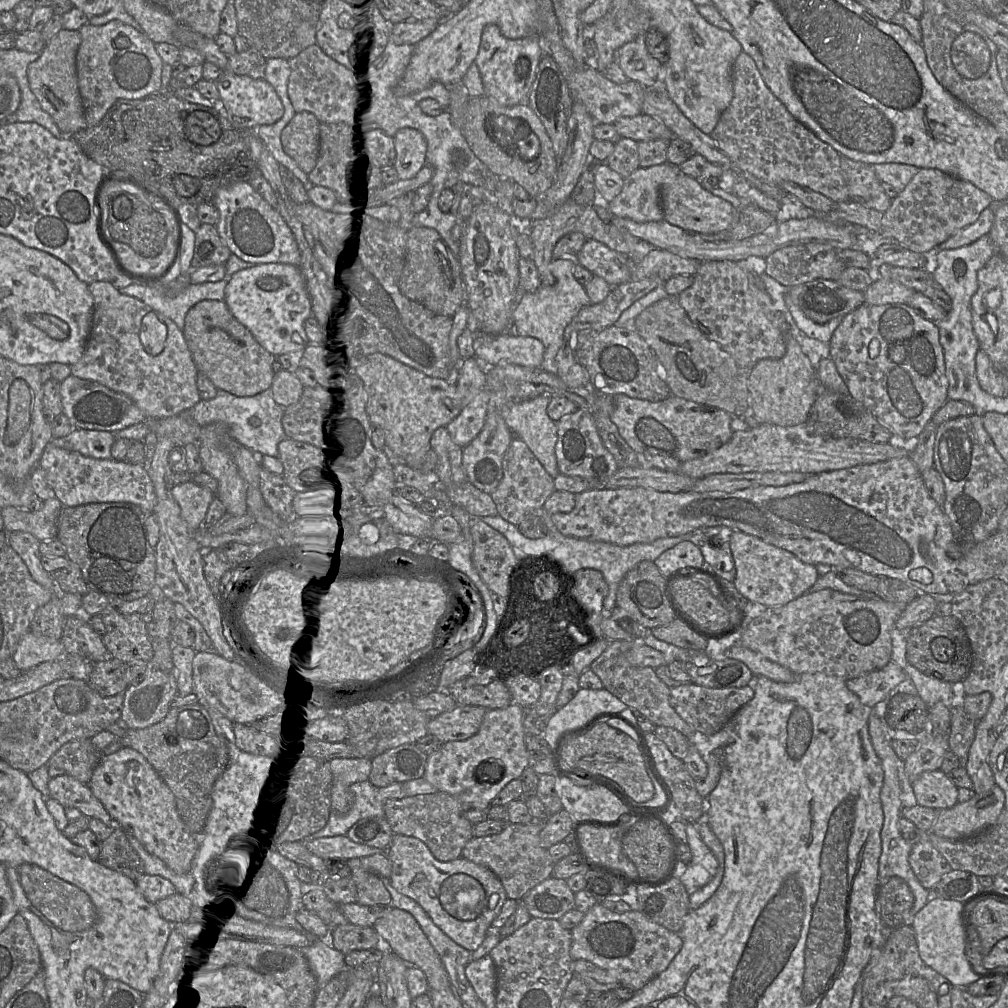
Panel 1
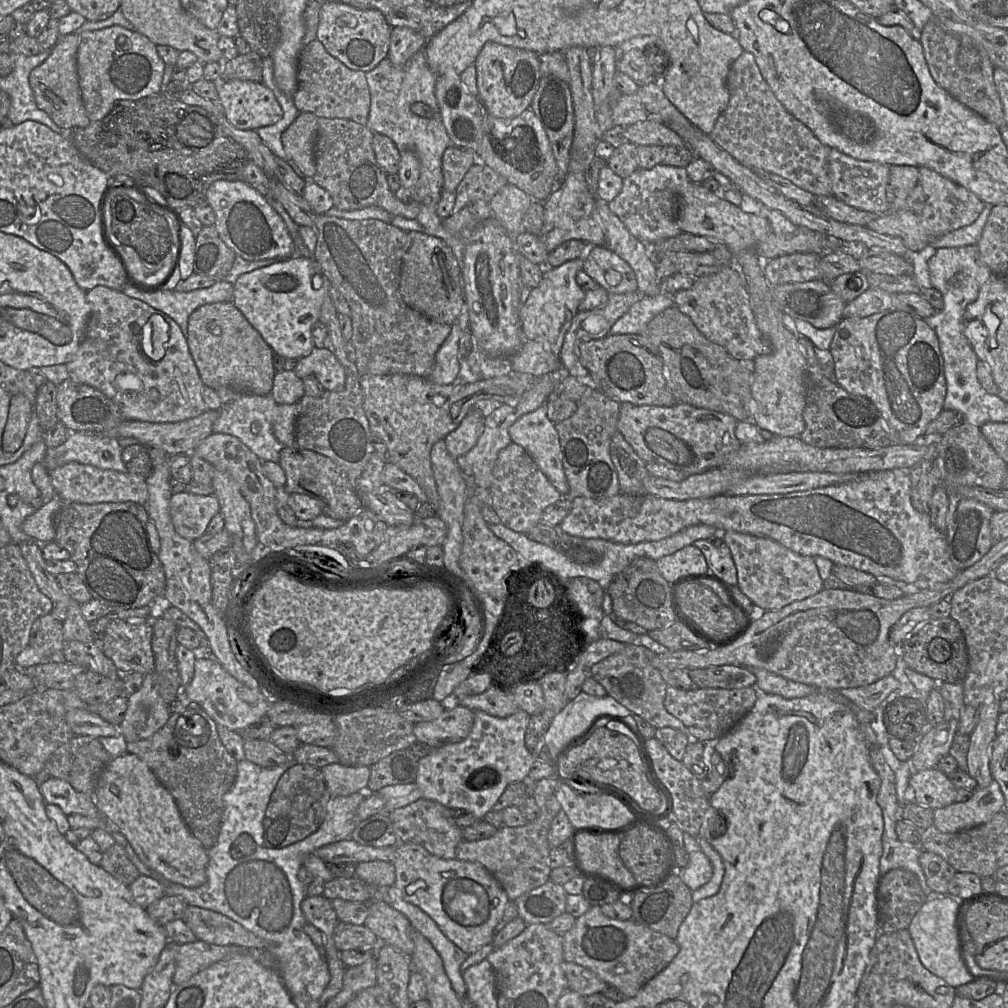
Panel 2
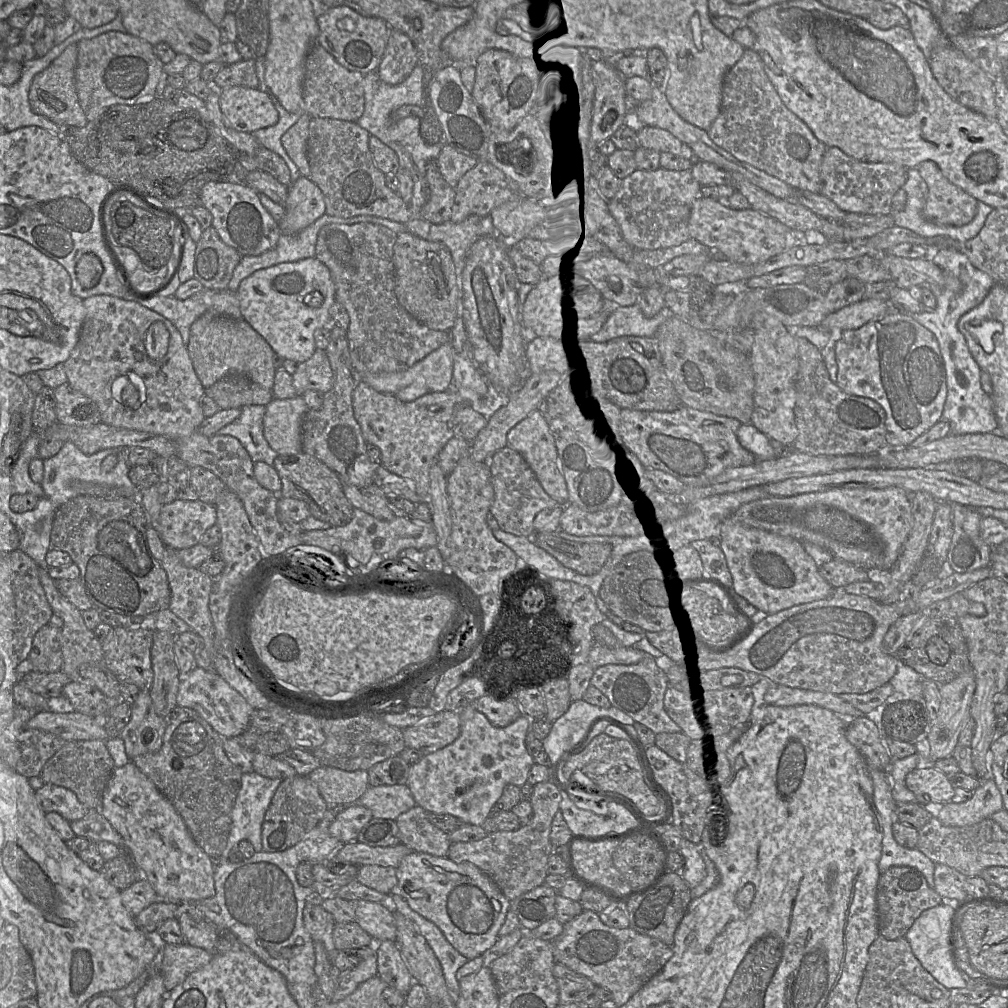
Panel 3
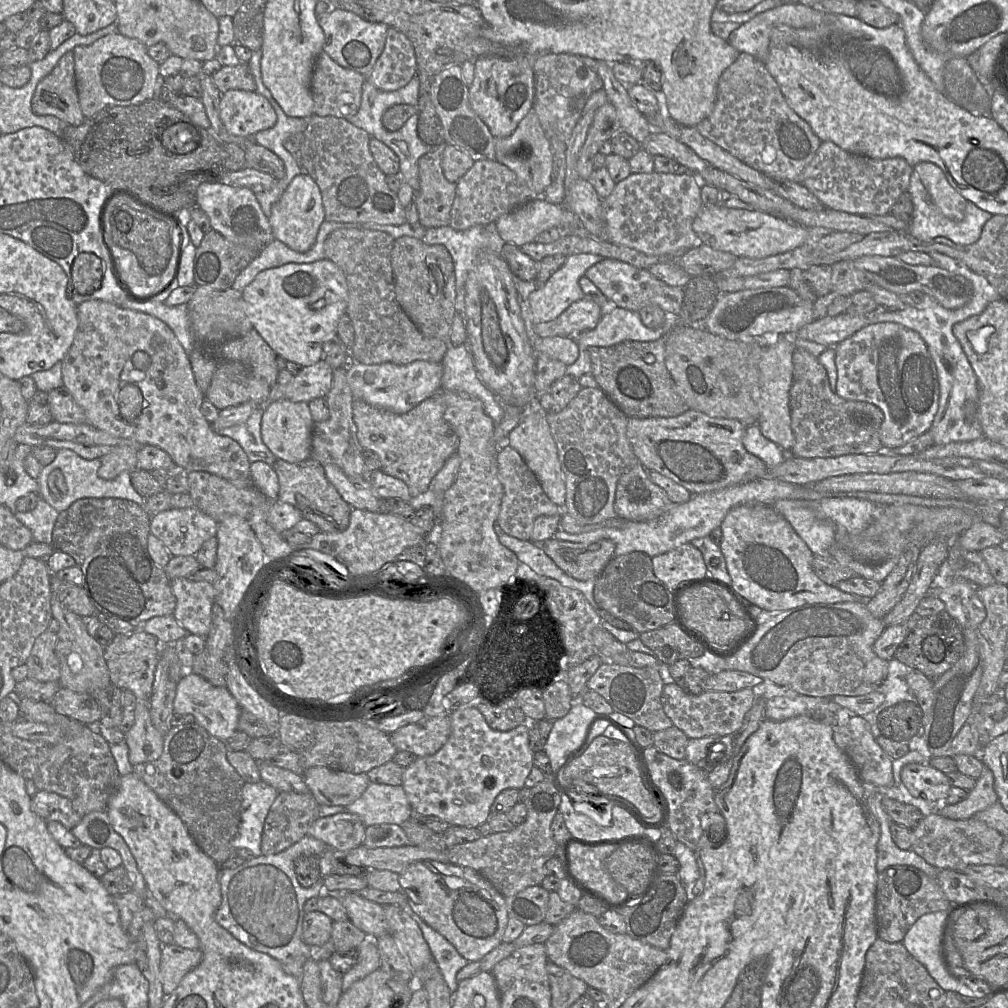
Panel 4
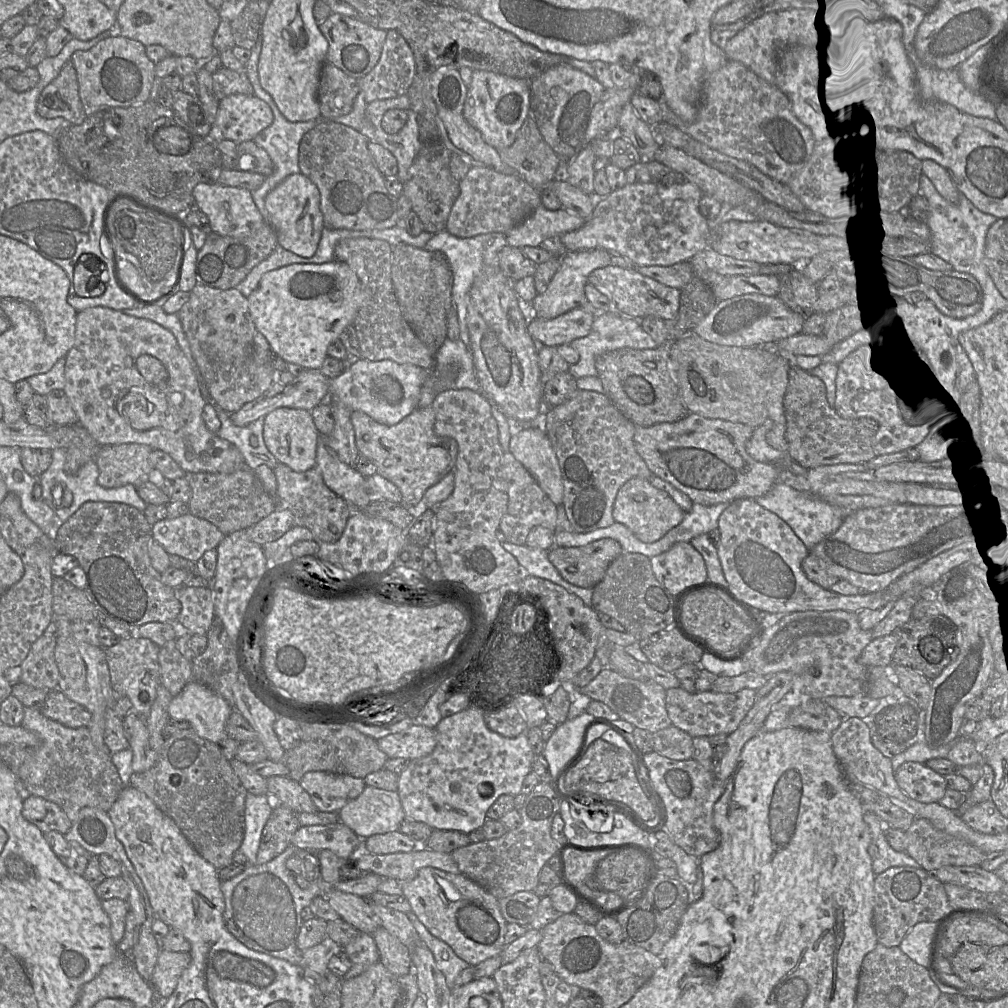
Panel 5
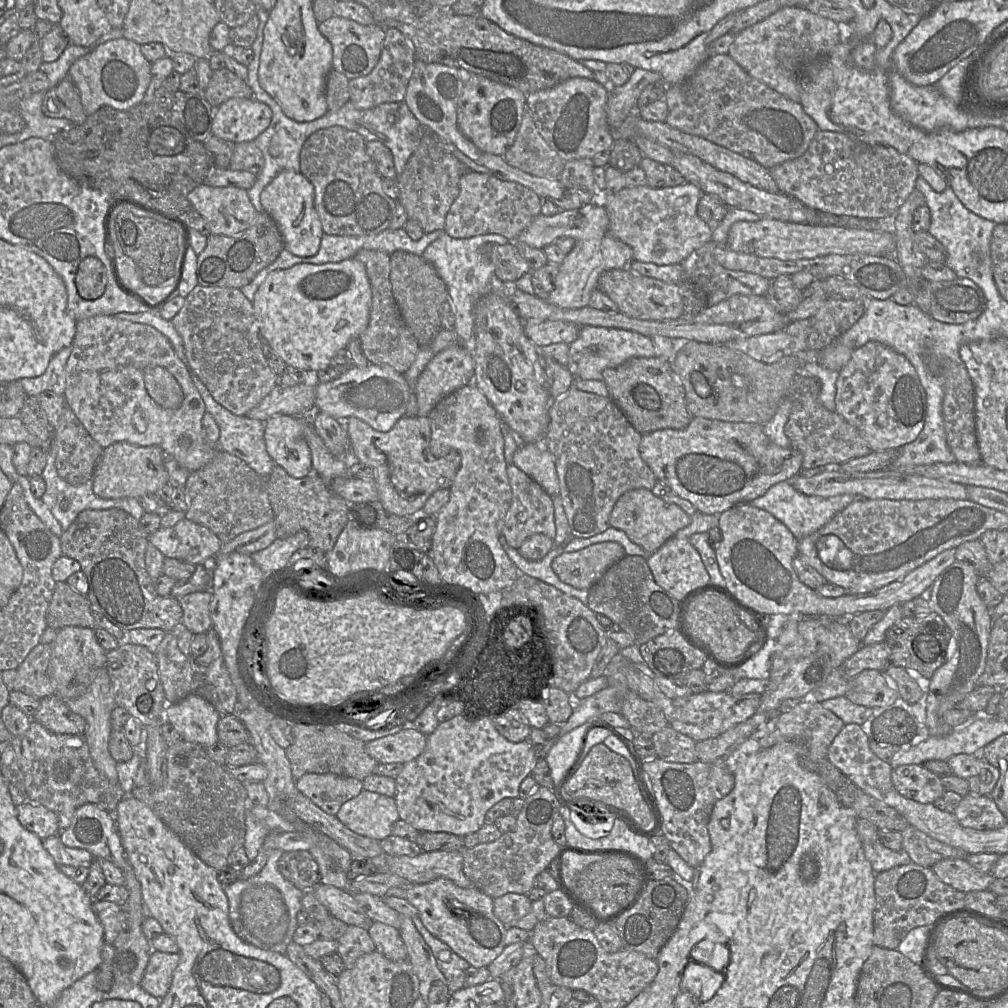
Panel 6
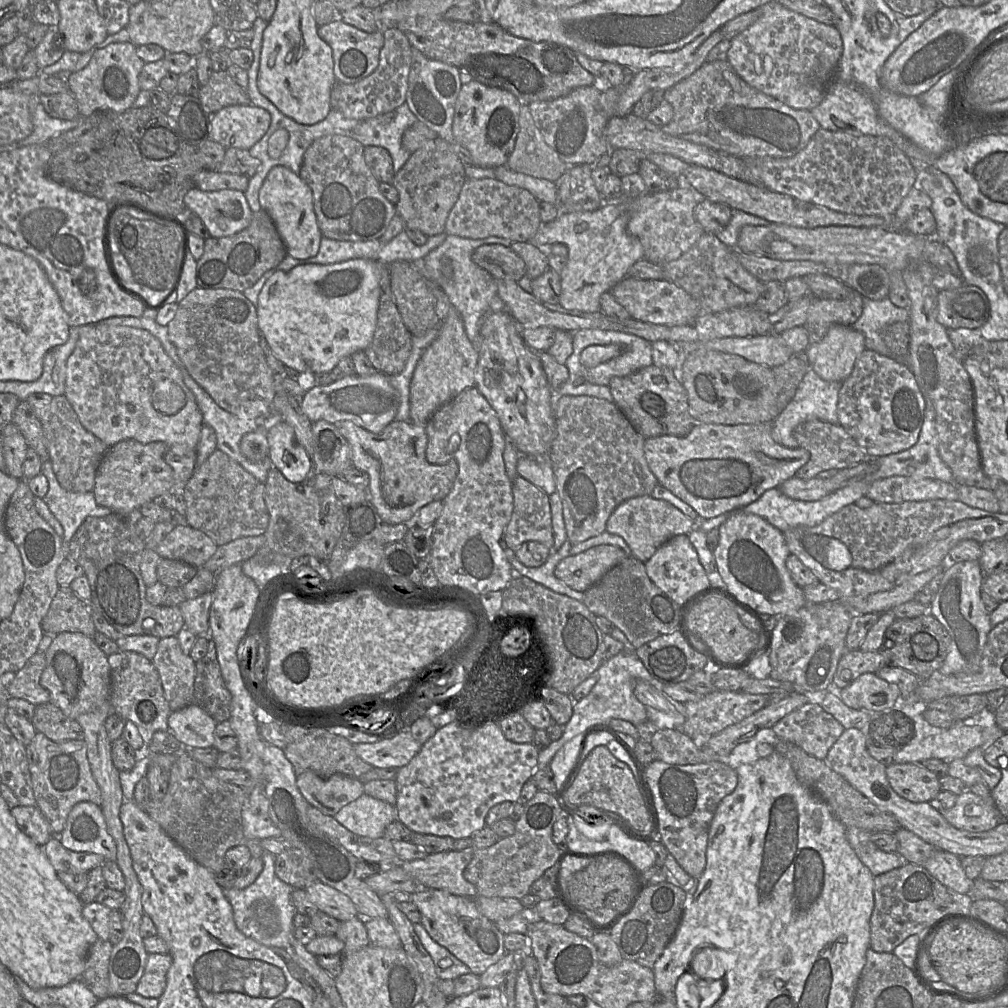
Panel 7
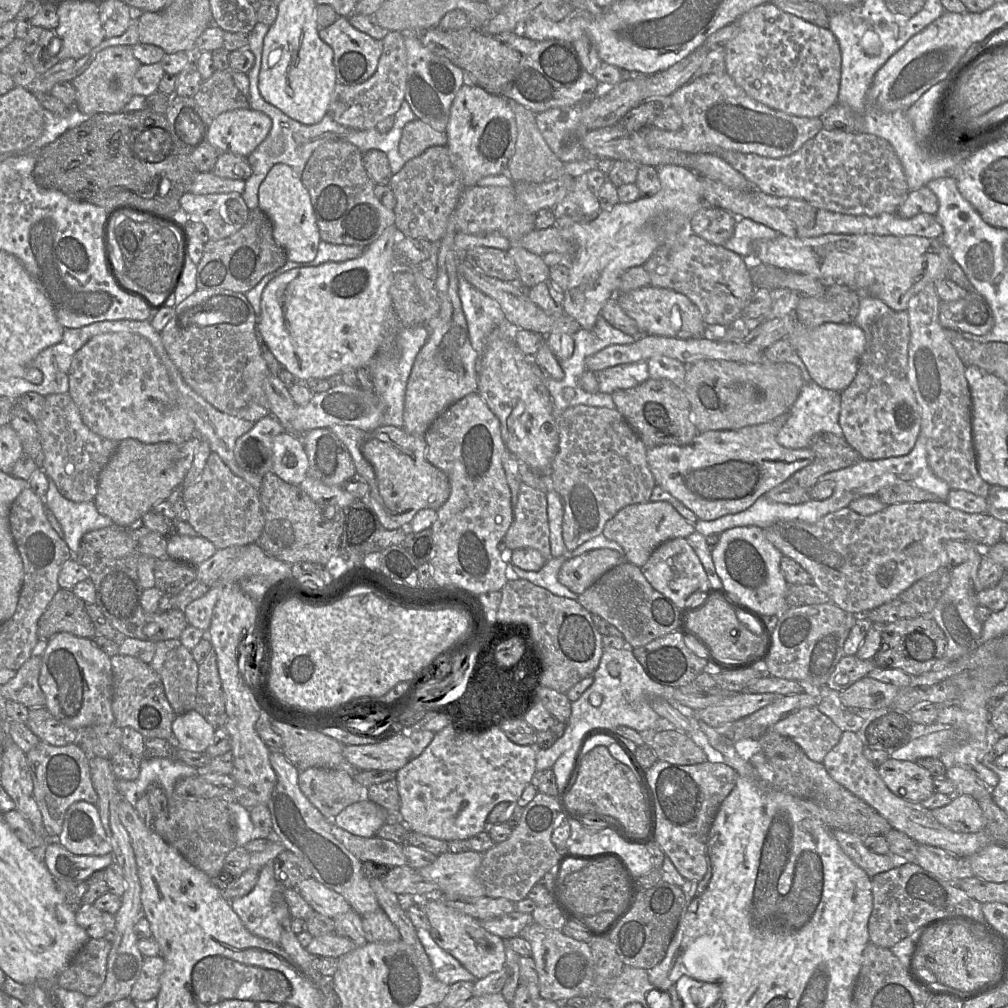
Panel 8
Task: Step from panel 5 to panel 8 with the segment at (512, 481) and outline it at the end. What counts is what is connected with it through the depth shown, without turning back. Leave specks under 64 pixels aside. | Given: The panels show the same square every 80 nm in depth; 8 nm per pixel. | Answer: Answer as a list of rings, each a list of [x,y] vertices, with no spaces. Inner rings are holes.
[[[521,483],[514,518],[504,537],[504,543],[512,551],[533,548],[546,560],[553,558],[546,492]]]

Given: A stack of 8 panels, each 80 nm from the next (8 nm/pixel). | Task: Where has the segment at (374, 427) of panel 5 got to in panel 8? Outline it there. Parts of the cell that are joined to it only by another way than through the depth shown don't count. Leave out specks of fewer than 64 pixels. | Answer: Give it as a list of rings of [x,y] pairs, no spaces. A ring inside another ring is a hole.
[[[339,424],[329,429],[346,446],[356,473],[367,480],[368,491],[361,500],[370,505],[386,529],[397,529],[411,522],[421,509],[438,510],[449,498],[451,487],[446,474],[426,460],[424,436],[387,425],[373,431]]]

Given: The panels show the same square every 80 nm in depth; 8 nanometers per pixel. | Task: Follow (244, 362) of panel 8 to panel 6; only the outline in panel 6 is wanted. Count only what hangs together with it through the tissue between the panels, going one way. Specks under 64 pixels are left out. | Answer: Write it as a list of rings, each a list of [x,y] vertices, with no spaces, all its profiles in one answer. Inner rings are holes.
[[[196,285],[185,297],[184,304],[171,319],[183,341],[190,369],[206,386],[213,399],[237,416],[246,416],[278,384],[278,376],[269,367],[261,348],[260,332],[252,302],[238,288]]]

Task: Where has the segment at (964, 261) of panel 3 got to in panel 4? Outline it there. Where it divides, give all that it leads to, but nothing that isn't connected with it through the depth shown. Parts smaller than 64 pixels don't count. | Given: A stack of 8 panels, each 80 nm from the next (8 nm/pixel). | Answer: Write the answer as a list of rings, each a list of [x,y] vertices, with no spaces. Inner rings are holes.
[[[928,252],[936,266],[946,269],[954,274],[964,276],[973,285],[973,297],[971,301],[962,308],[948,310],[943,308],[932,298],[930,307],[917,310],[907,306],[900,311],[888,311],[887,309],[876,309],[868,315],[868,325],[894,322],[917,332],[925,344],[936,366],[939,383],[939,405],[929,429],[933,437],[933,444],[948,444],[951,442],[965,442],[978,439],[983,436],[981,425],[976,418],[969,421],[966,418],[964,407],[966,402],[973,401],[978,404],[979,389],[976,375],[956,337],[952,328],[956,323],[962,322],[972,316],[978,315],[993,301],[1000,299],[1000,295],[989,281],[982,275],[971,270],[965,262],[940,252]]]

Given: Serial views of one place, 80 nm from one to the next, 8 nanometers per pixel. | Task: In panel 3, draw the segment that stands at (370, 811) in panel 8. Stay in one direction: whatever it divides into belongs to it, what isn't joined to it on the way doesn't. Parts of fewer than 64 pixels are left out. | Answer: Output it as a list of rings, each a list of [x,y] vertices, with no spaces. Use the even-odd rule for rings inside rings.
[[[397,784],[369,786],[352,805],[369,808],[374,818],[396,820],[417,804],[408,785]]]

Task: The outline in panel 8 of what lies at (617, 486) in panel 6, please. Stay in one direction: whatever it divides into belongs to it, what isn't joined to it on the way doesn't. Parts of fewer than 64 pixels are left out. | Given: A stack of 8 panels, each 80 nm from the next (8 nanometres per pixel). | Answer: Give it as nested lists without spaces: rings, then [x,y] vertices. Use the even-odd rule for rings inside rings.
[[[577,405],[559,417],[559,448],[550,468],[550,488],[562,498],[563,541],[572,552],[584,542],[602,534],[604,526],[622,508],[647,503],[656,481],[647,463],[648,448],[616,409]]]

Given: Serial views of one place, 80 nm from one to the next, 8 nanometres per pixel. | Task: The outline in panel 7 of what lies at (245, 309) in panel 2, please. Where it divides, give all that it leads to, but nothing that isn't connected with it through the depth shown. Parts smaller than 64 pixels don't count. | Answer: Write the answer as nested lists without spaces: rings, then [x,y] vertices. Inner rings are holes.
[[[350,259],[333,264],[306,264],[275,272],[262,287],[256,305],[257,324],[274,356],[299,373],[330,373],[342,357],[364,351],[372,341],[380,288],[376,264],[369,259]]]

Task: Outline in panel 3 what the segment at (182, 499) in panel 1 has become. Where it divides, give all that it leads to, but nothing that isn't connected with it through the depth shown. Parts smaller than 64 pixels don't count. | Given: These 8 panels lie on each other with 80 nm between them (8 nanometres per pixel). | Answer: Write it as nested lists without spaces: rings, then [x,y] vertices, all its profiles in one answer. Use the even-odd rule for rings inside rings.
[[[200,499],[180,500],[162,506],[158,533],[167,547],[174,550],[200,543],[204,533],[217,523],[216,505]]]

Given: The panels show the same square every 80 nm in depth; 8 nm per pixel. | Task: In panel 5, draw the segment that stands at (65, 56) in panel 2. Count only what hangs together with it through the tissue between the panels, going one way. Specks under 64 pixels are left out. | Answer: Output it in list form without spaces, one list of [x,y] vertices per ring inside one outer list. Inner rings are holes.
[[[72,61],[62,67],[59,75],[40,93],[37,113],[46,119],[62,117],[69,124],[80,125],[86,113],[79,97],[76,70]]]

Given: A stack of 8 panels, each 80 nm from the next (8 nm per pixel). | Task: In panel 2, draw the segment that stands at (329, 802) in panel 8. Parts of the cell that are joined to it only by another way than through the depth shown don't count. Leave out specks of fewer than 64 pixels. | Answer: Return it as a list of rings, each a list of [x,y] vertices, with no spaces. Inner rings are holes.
[[[331,763],[321,768],[327,789],[331,796],[348,796],[366,792],[370,777],[368,766],[345,766]]]

